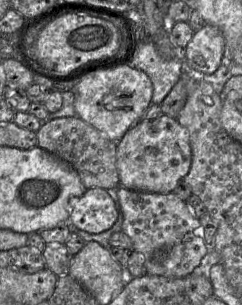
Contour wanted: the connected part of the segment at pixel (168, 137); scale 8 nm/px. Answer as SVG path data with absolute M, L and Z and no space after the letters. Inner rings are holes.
M167 115L152 121L137 122L117 142L116 166L120 186L129 190L173 193L190 171L191 164L189 133L176 119Z

